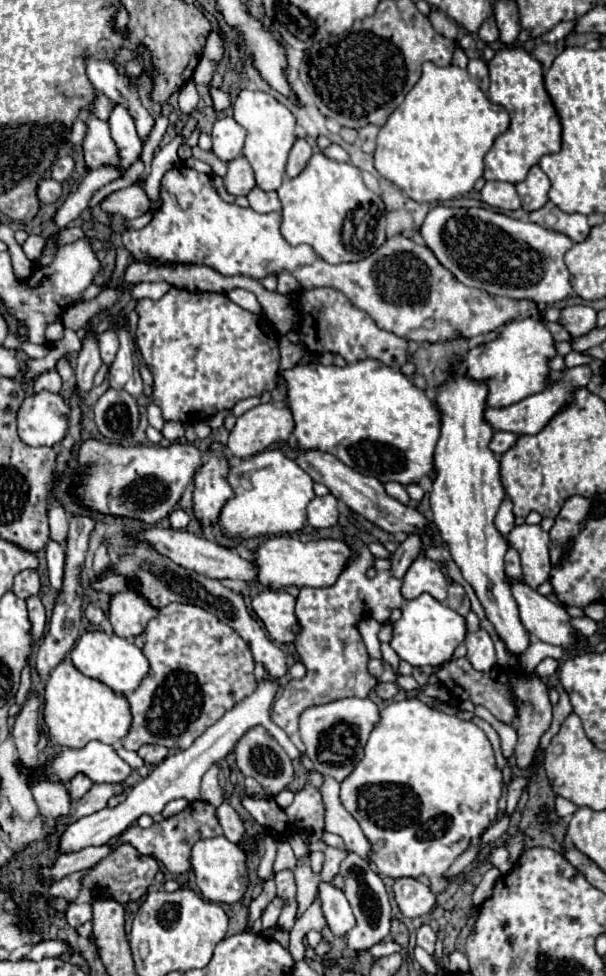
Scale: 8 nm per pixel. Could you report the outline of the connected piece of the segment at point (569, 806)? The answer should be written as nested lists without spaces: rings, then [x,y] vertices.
[[[555,798],[555,812],[561,816],[561,818],[567,818],[567,816],[571,816],[573,812],[577,810],[577,806],[573,804],[573,802],[569,802],[569,800],[565,800],[565,798]]]

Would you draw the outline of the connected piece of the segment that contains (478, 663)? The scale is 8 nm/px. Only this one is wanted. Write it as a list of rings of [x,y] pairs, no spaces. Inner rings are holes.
[[[479,628],[477,632],[469,632],[465,638],[467,644],[467,658],[475,670],[489,672],[495,666],[495,648],[489,634]]]

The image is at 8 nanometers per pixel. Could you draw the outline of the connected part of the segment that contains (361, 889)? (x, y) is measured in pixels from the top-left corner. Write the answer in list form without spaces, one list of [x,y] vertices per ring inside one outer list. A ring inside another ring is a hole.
[[[323,832],[323,842],[337,848],[337,850],[345,850],[347,858],[341,862],[341,876],[343,876],[343,892],[353,908],[355,914],[355,926],[349,930],[347,934],[347,944],[353,950],[367,950],[373,944],[379,944],[385,936],[389,936],[389,928],[391,928],[391,904],[389,904],[389,894],[385,890],[385,884],[381,880],[381,876],[371,868],[369,860],[357,856],[355,852],[349,852],[343,844],[343,840],[339,836],[333,836],[329,832]]]

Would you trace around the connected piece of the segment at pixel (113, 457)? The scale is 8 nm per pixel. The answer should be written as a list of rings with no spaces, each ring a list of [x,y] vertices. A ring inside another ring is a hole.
[[[87,440],[79,446],[81,486],[75,490],[79,504],[113,516],[133,516],[155,524],[169,516],[185,486],[203,464],[203,454],[193,444],[163,446],[117,446],[101,440]]]

